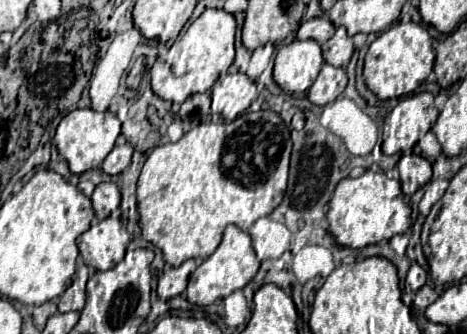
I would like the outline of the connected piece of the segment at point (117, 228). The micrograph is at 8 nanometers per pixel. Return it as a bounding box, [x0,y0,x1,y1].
[77,217,131,271]

